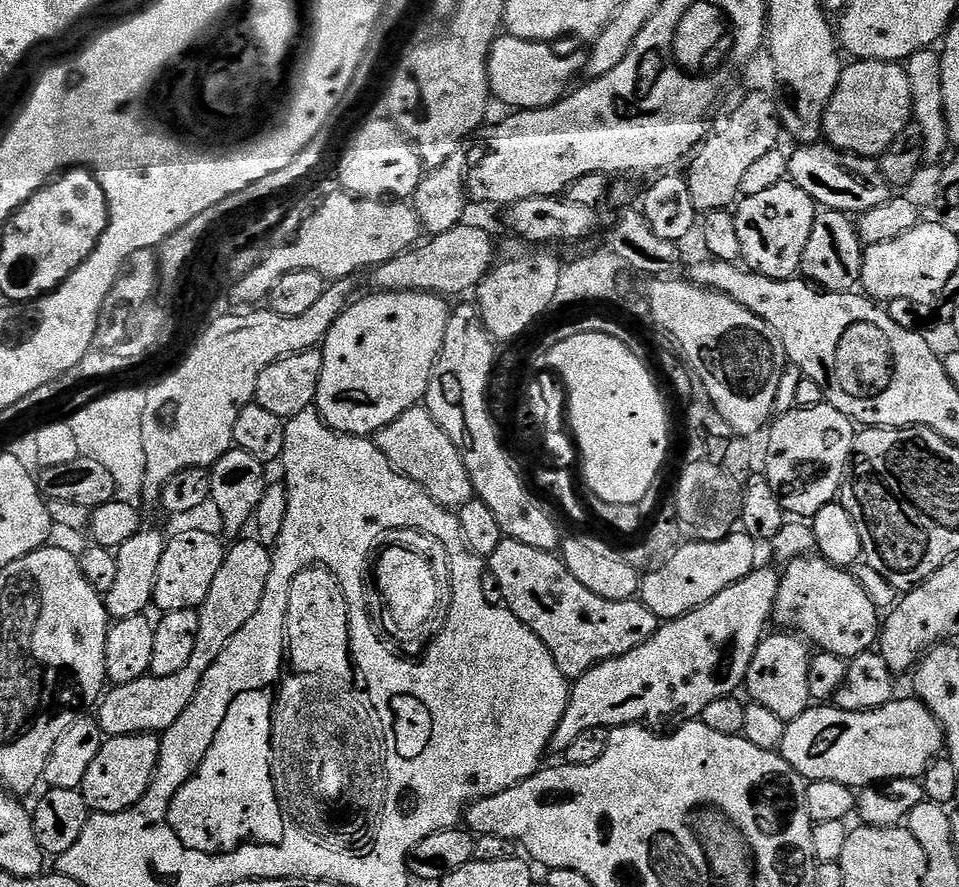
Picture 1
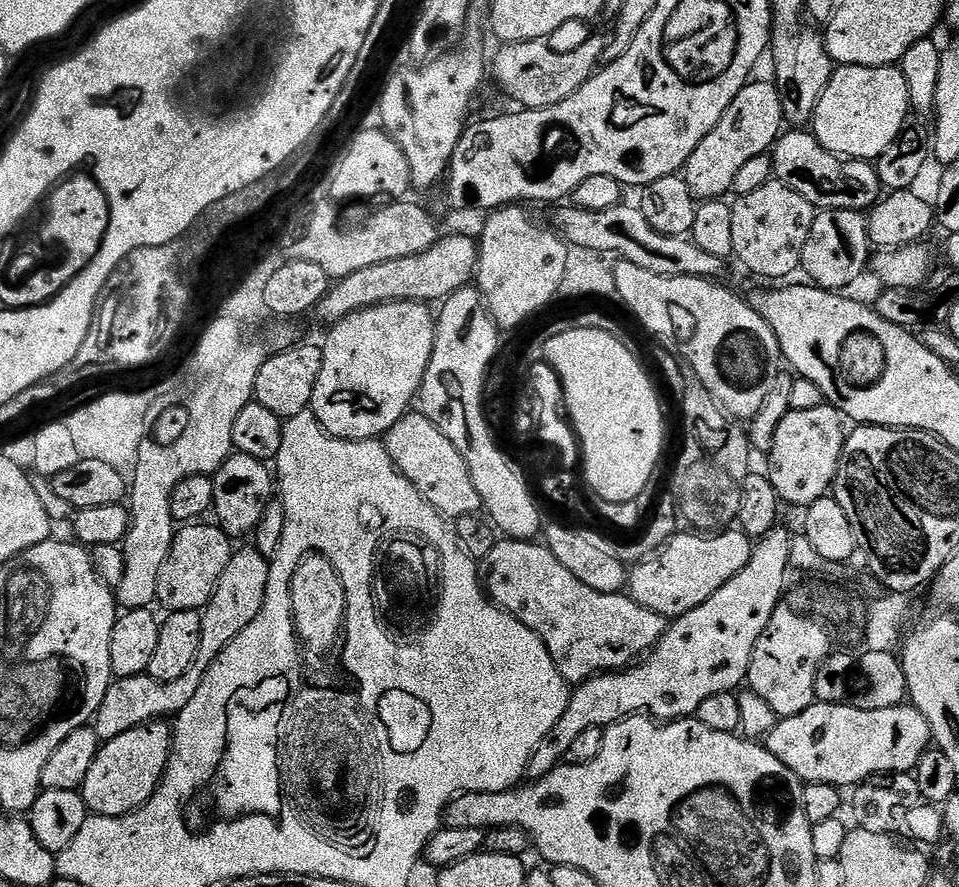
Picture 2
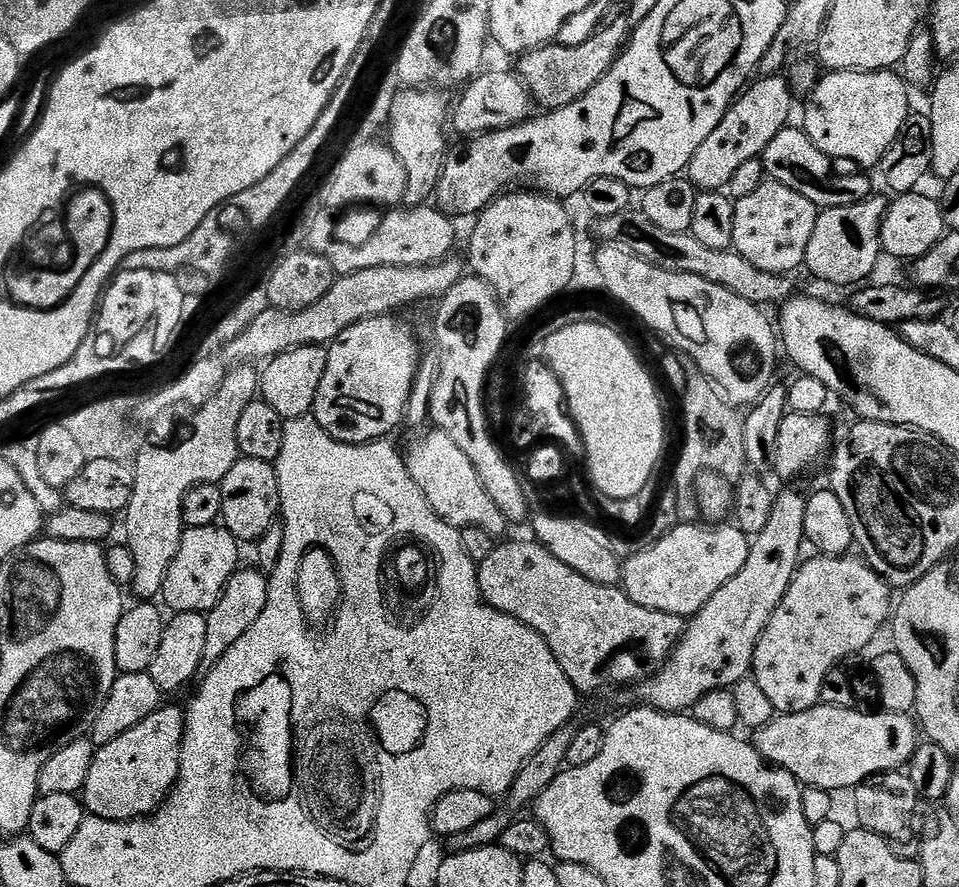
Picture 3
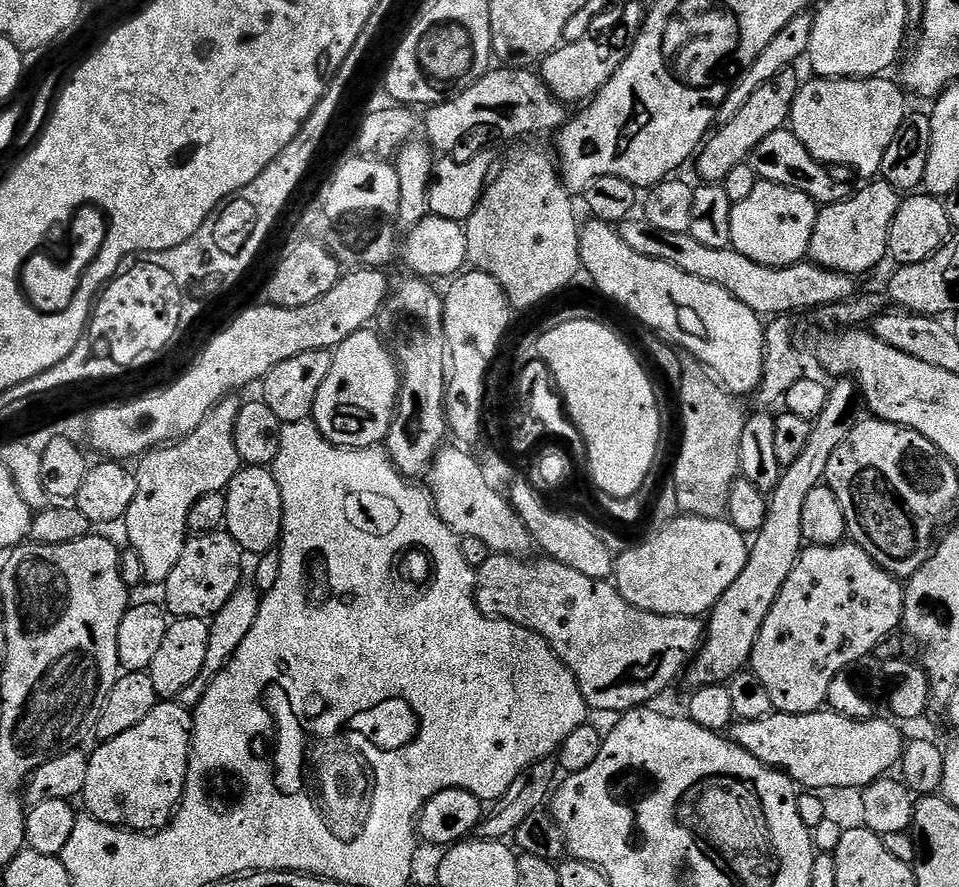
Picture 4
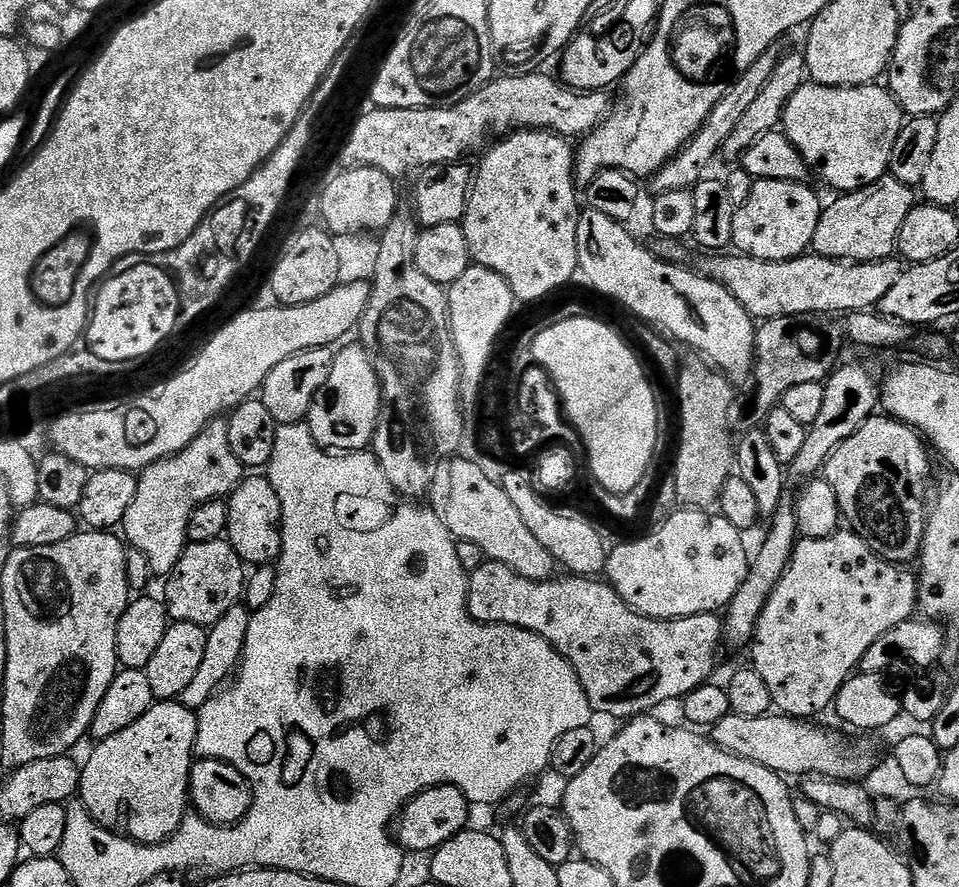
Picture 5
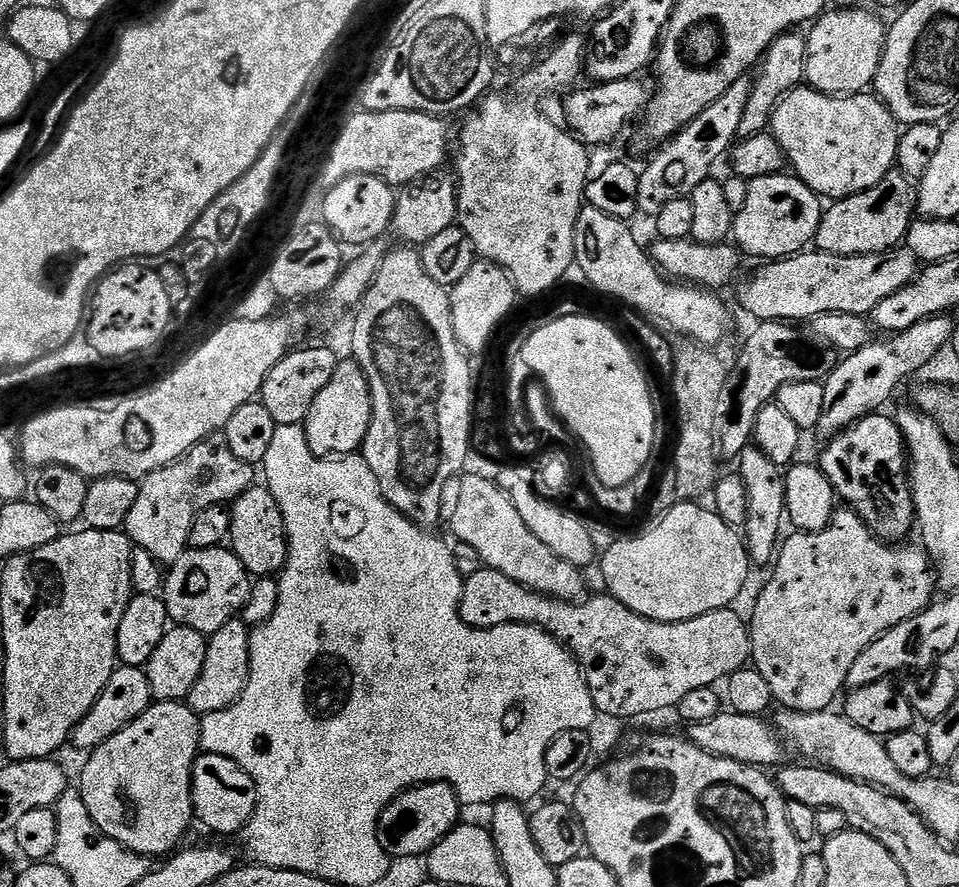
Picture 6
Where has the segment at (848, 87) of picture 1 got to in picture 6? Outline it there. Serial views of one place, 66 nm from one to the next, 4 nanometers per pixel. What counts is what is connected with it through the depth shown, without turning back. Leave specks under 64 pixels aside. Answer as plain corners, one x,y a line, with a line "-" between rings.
801,86
785,96
774,110
770,131
784,151
791,171
817,196
829,196
827,199
835,202
862,190
870,190
870,186
878,186
885,174
893,171
902,128
892,111
875,94
827,96
817,88

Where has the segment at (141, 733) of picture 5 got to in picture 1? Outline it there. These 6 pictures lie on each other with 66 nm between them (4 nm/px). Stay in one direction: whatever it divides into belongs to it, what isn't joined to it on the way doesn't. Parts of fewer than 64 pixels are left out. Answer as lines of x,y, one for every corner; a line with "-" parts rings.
137,734
105,739
102,750
98,750
94,762
90,762
90,770
86,770
86,778
82,778
78,789
86,806
93,813
121,812
135,806
150,786
159,757
159,735

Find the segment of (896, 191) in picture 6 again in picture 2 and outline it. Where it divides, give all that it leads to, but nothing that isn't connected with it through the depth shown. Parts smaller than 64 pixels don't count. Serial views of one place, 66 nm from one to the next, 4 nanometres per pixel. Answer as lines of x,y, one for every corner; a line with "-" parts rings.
833,208
817,211
810,226
810,238
806,238
806,246
800,259
800,268
809,276
807,279
825,292
839,293
841,290
848,290
848,287
863,274
864,268
866,272
869,264
867,215
864,212

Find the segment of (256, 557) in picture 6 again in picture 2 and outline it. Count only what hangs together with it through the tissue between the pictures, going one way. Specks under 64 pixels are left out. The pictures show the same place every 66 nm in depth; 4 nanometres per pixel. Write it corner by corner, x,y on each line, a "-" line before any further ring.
236,452
228,457
212,477
214,482
214,509
218,527
230,538
255,533
262,514
266,514
274,500
274,472
265,461

